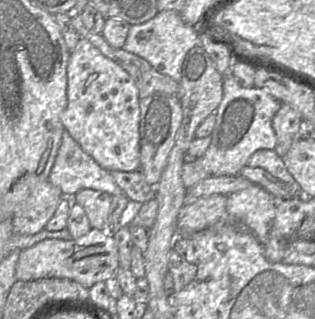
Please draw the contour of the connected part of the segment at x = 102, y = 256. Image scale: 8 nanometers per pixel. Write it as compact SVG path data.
M91 228L78 239L45 239L32 247L22 249L16 263L17 280L29 281L46 277L72 279L86 289L99 281L106 281L119 268L118 249L112 231Z

